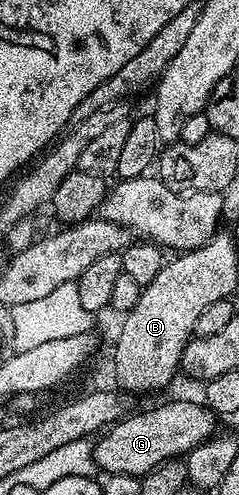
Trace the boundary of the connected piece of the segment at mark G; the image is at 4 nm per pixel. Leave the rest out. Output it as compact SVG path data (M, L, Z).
M172 400L169 404L160 404L137 416L132 415L125 415L95 441L93 452L96 467L101 473L142 477L166 460L183 457L217 431L218 420L214 413L203 403L196 401L195 404L192 400Z

